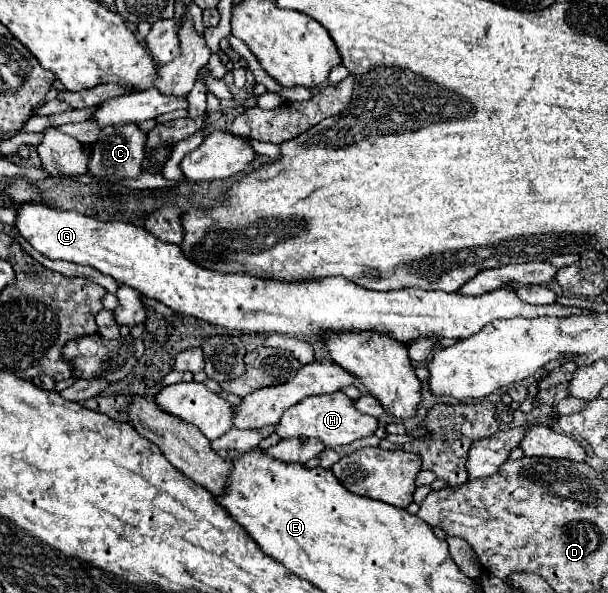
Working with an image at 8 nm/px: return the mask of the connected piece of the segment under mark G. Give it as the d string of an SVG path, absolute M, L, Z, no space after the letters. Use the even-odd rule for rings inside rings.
M26 202L16 206L18 218L16 218L16 230L32 244L34 250L44 254L50 260L68 260L76 264L94 266L106 276L112 276L116 282L126 284L140 294L148 298L156 298L170 306L176 312L184 312L186 316L194 316L200 320L206 320L210 324L218 324L224 328L240 330L240 332L254 332L254 334L290 334L290 336L324 336L330 332L378 332L388 334L390 338L408 344L422 336L438 336L438 338L454 338L462 340L476 332L480 332L482 326L490 324L498 318L534 318L534 316L578 316L578 314L590 314L592 310L580 308L580 306L562 306L562 304L546 304L546 306L534 306L528 302L522 302L516 292L510 288L486 292L480 296L460 296L460 294L448 294L442 290L422 290L422 288L402 288L392 292L374 292L366 290L362 286L356 286L354 282L346 280L344 276L332 276L332 278L320 278L320 280L300 280L300 282L282 282L282 280L264 280L256 278L244 272L234 274L222 274L212 272L196 266L194 262L186 260L178 244L162 242L150 232L146 232L142 226L134 226L130 222L116 222L116 220L96 220L88 218L84 214L72 212L72 210L56 210L40 202Z

